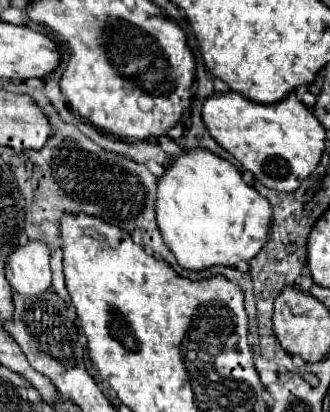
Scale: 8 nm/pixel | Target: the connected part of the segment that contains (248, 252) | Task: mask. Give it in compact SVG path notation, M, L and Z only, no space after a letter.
M187 150L185 154L173 158L165 168L165 176L157 184L157 222L165 244L173 250L181 268L191 272L201 272L213 266L239 266L239 262L249 262L257 256L265 242L269 240L269 228L273 222L273 212L269 202L237 172L229 162L211 154L209 150Z

